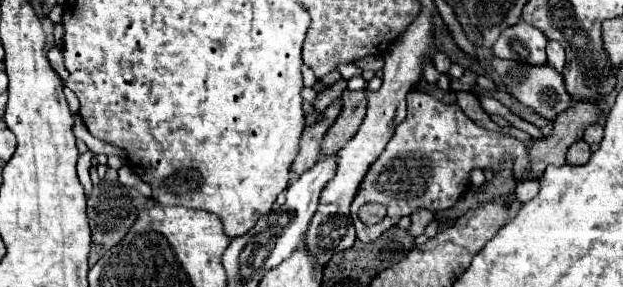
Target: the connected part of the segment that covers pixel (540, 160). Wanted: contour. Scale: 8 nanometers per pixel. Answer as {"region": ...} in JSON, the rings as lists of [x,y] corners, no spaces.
{"region":[[[573,102],[565,112],[561,112],[555,118],[553,132],[551,136],[543,140],[533,140],[527,144],[529,148],[529,158],[531,158],[531,174],[527,178],[541,178],[545,168],[549,164],[561,166],[565,164],[565,152],[567,148],[581,140],[583,130],[591,124],[595,124],[601,116],[601,108],[597,102]]]}

